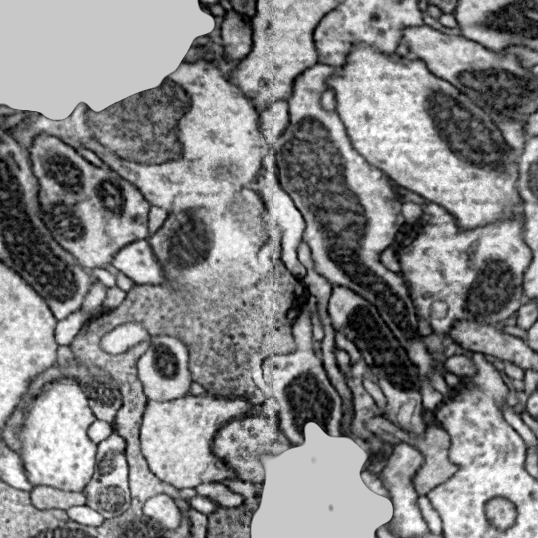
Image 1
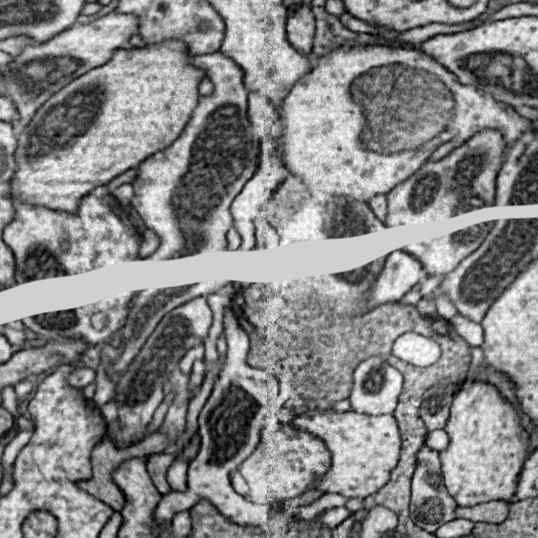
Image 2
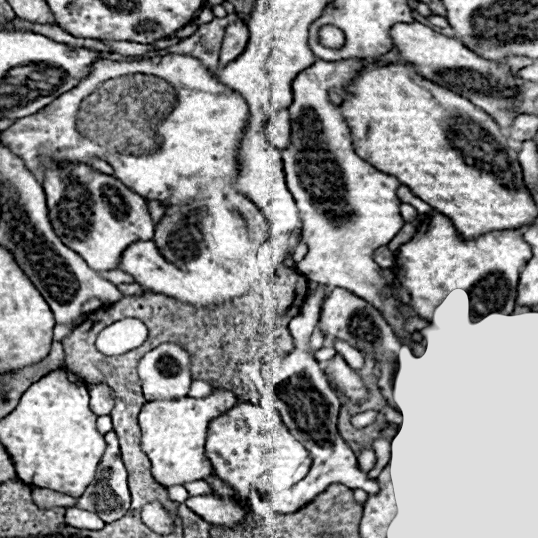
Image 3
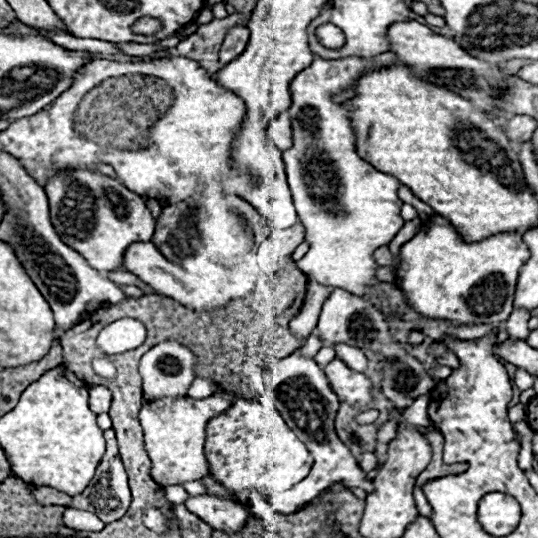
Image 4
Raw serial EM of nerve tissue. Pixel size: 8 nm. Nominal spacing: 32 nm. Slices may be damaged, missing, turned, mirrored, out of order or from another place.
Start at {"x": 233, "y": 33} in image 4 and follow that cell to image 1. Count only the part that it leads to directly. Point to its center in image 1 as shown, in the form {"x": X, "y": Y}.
{"x": 237, "y": 33}

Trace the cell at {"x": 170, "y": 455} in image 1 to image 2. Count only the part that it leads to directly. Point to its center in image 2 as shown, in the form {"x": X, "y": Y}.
{"x": 360, "y": 462}

